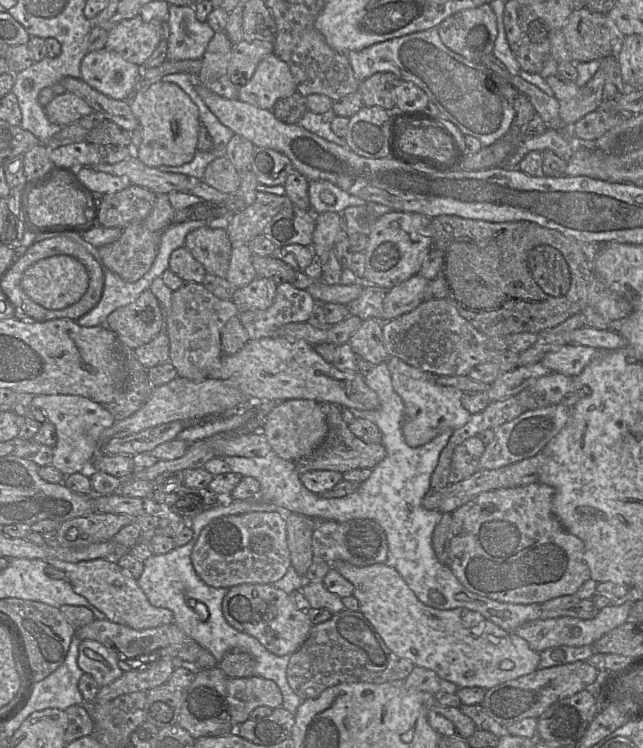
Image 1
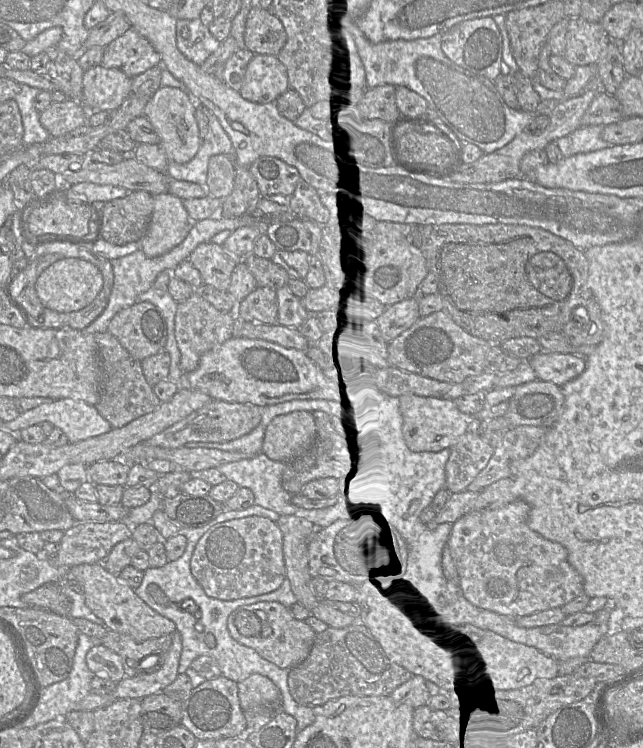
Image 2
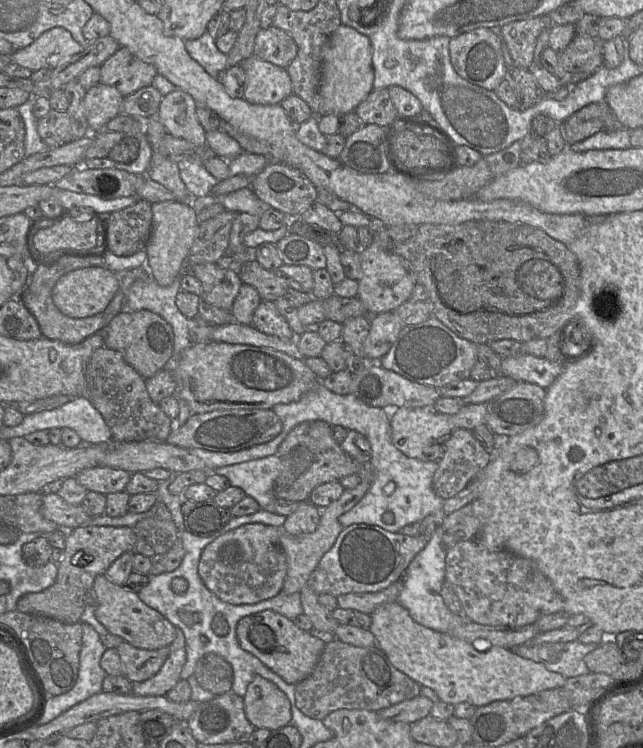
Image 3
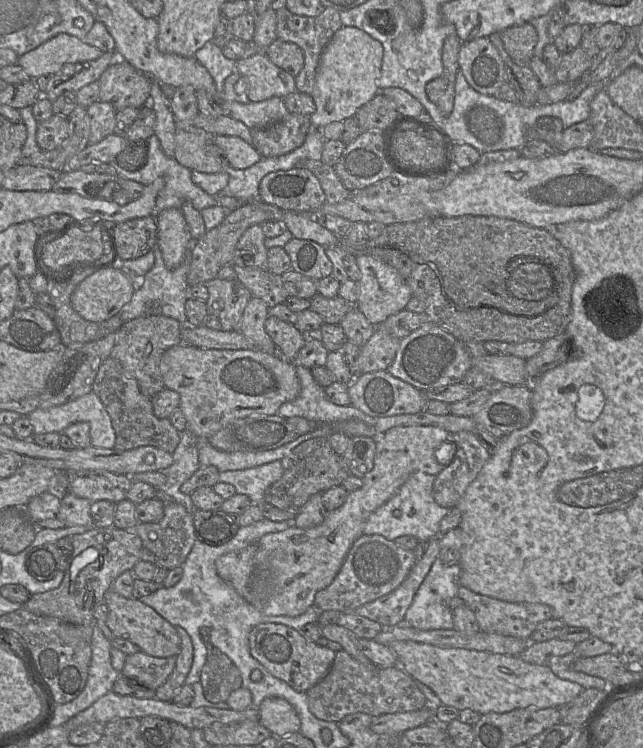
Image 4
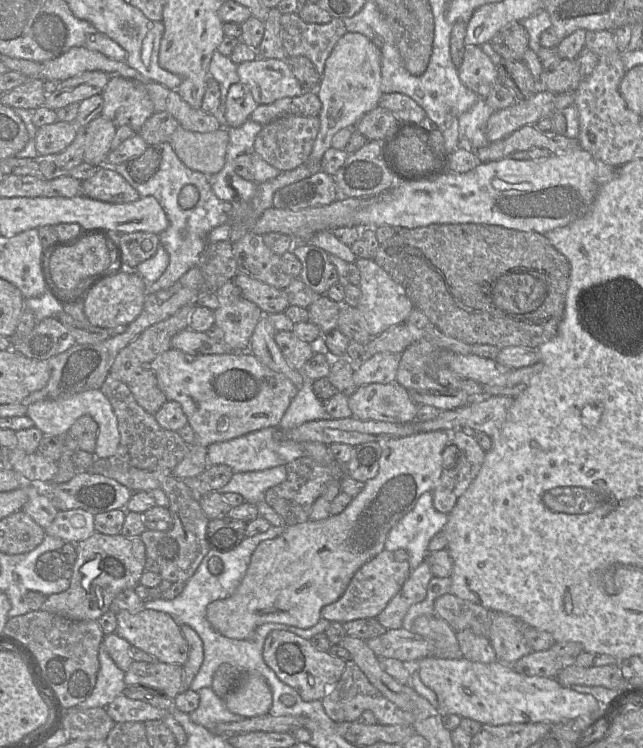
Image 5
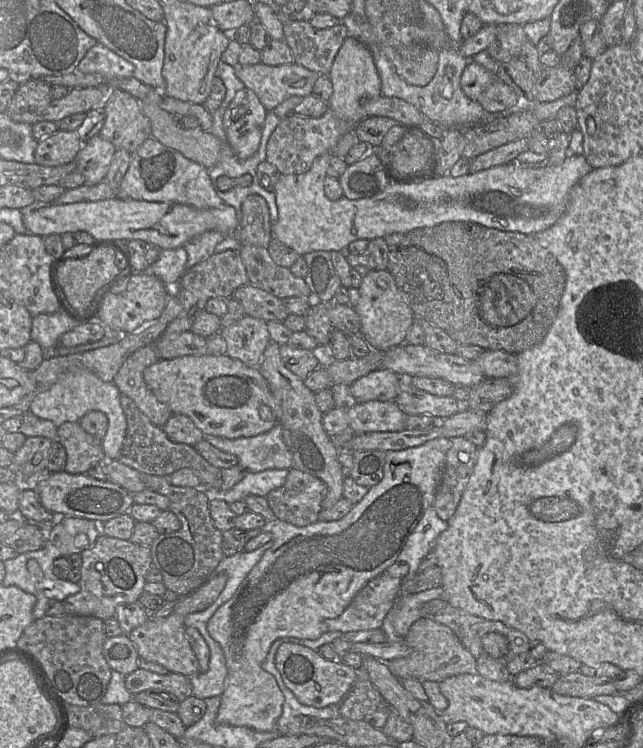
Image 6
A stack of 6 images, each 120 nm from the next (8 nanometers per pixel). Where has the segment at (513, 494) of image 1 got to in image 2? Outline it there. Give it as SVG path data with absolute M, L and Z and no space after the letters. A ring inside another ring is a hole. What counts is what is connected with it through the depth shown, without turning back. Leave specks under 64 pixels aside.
M517 498L497 507L488 507L485 509L468 512L451 524L451 531L447 541L447 546L450 549L452 559L458 573L458 586L463 596L474 606L498 613L503 616L515 618L551 608L562 607L575 597L584 593L583 579L569 563L566 548L560 543L546 539L537 532L533 531L528 523L529 513L529 504L525 500Z

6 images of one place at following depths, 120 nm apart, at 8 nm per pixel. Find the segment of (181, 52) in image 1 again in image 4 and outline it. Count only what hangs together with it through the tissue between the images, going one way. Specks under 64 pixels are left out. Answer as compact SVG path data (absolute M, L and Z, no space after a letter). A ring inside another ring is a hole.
M212 40L197 50L194 58L210 73L219 100L222 100L225 80L235 71L236 62L226 58Z

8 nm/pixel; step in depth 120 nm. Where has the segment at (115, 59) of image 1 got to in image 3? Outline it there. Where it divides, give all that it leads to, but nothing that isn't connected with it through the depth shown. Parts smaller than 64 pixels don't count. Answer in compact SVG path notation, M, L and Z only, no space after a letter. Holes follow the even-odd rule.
M99 82L86 92L85 111L90 133L101 132L106 123L120 113L124 97L114 87Z

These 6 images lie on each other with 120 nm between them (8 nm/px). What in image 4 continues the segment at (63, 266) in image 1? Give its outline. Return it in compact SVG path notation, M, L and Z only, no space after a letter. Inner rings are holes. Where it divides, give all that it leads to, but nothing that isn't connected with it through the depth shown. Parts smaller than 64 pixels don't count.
M121 269L93 271L72 293L71 305L85 320L101 323L118 314L135 289L135 282Z

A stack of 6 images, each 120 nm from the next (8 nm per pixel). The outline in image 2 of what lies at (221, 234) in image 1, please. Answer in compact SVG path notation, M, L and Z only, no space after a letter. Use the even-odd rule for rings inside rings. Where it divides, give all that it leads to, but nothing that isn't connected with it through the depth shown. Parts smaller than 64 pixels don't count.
M213 241L199 244L188 260L199 271L203 283L227 291L236 262L223 245Z

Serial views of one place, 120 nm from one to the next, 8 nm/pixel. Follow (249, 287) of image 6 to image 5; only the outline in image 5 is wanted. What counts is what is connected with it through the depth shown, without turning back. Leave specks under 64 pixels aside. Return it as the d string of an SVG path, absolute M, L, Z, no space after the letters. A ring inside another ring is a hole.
M239 272L234 277L233 282L240 289L241 296L255 303L265 315L284 312L290 305L284 289L275 288Z

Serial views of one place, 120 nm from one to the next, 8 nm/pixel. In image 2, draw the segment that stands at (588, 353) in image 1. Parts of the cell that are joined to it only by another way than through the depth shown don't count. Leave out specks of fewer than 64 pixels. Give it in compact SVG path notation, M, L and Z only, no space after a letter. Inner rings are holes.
M540 350L528 359L536 378L563 386L575 379L585 369L585 358L573 353Z

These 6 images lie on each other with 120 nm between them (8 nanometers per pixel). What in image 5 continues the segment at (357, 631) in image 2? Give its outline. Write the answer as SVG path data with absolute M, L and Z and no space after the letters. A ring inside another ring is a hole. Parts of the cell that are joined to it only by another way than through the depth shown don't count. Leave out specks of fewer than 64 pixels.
M353 660L346 661L345 670L334 688L321 700L326 714L336 723L355 722L363 712L371 711L381 725L413 726L414 717L387 699L366 677Z

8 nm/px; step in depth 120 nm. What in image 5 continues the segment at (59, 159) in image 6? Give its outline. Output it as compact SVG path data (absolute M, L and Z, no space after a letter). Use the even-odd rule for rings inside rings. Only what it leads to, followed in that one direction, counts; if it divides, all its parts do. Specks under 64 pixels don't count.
M60 120L38 128L35 139L38 155L62 152L73 142L76 134L77 128L74 123Z

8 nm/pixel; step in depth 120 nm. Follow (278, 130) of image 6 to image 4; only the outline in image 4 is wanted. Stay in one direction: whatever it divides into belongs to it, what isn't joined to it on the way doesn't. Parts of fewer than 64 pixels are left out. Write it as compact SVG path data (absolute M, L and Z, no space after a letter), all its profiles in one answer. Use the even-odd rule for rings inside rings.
M288 114L283 120L251 130L253 146L262 157L278 157L300 147L311 129L309 116Z

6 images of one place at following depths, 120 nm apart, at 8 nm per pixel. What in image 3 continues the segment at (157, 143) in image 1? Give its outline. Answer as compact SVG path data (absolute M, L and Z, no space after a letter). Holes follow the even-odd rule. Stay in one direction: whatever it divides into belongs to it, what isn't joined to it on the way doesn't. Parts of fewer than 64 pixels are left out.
M176 89L162 98L157 118L172 136L203 147L206 131L197 119L196 108L197 103L190 94Z

